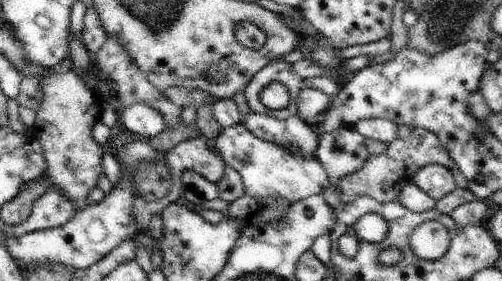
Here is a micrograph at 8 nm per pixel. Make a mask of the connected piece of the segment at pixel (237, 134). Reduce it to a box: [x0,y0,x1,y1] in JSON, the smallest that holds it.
[214,123,327,202]

